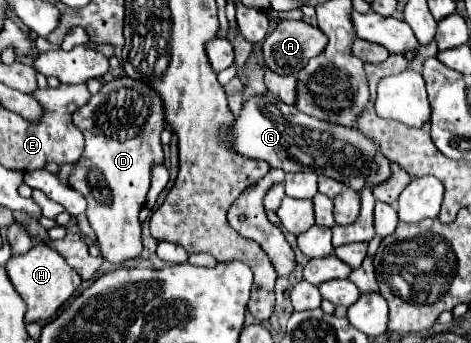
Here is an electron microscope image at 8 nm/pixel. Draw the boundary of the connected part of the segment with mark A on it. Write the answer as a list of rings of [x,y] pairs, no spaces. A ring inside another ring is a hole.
[[[278,21],[274,31],[264,41],[264,47],[262,47],[264,61],[278,75],[292,75],[292,73],[298,73],[308,63],[308,59],[320,55],[326,43],[328,43],[326,35],[318,27],[308,25],[306,21]]]

